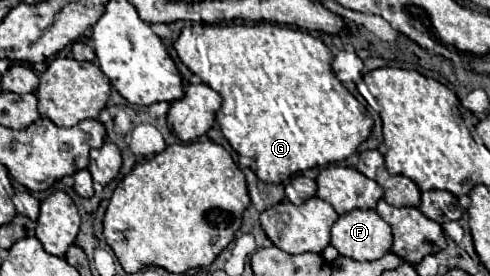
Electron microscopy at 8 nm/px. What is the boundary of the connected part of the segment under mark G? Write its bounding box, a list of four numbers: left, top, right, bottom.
[173,22,373,184]

